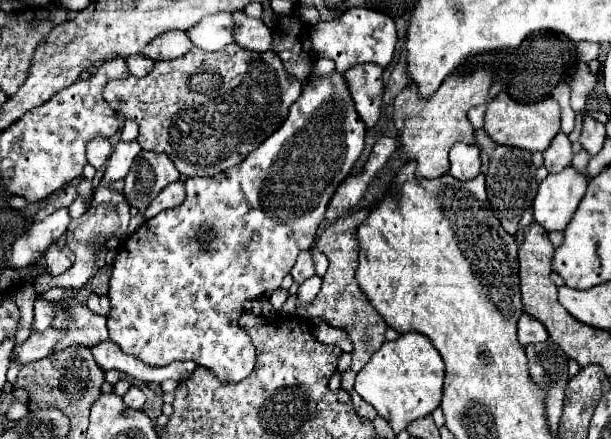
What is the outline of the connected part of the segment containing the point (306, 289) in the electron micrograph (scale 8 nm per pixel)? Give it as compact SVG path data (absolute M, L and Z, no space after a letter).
M313 276L311 280L305 280L301 286L299 286L299 296L301 298L313 298L321 288L321 278L319 276Z

